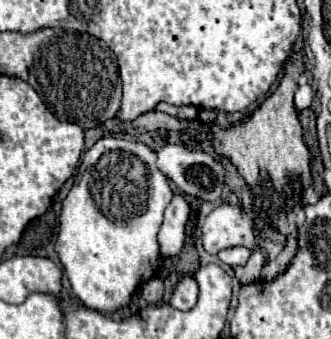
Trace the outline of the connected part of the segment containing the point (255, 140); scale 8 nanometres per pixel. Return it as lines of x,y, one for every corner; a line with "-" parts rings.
302,55
290,57
284,67
284,77
278,85
278,89
248,117
248,121
232,125
232,127
218,127
212,125
212,147
220,157
230,159
230,163
238,169
238,173
246,179
250,187
260,187
266,179
272,183
274,193
270,197
270,223
278,227
286,235
286,249
278,255
278,259
270,261
262,269
264,281
274,281
274,277
280,277
290,267
290,261
294,259
294,253
298,251
296,245
296,217
298,211
304,207
302,203
302,191
312,183
310,175
310,151
302,139
302,125
298,121
298,111
294,107
294,93
296,93
296,81
298,75
304,71
304,65
296,59
302,59

